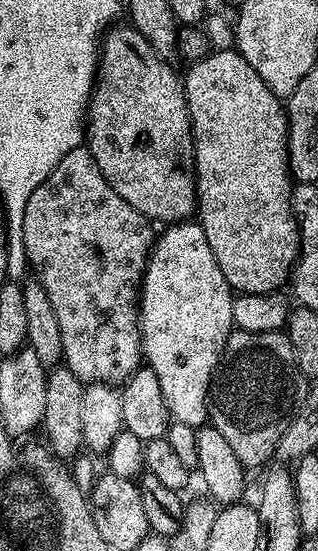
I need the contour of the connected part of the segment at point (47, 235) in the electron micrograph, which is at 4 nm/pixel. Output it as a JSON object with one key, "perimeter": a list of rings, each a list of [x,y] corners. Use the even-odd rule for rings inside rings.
{"perimeter":[[[89,148],[68,151],[60,163],[32,191],[28,207],[24,207],[24,239],[29,266],[48,292],[59,320],[63,360],[73,374],[83,381],[119,384],[141,366],[141,333],[138,327],[138,299],[142,276],[146,272],[148,251],[156,240],[147,218],[136,211],[104,179]]]}

